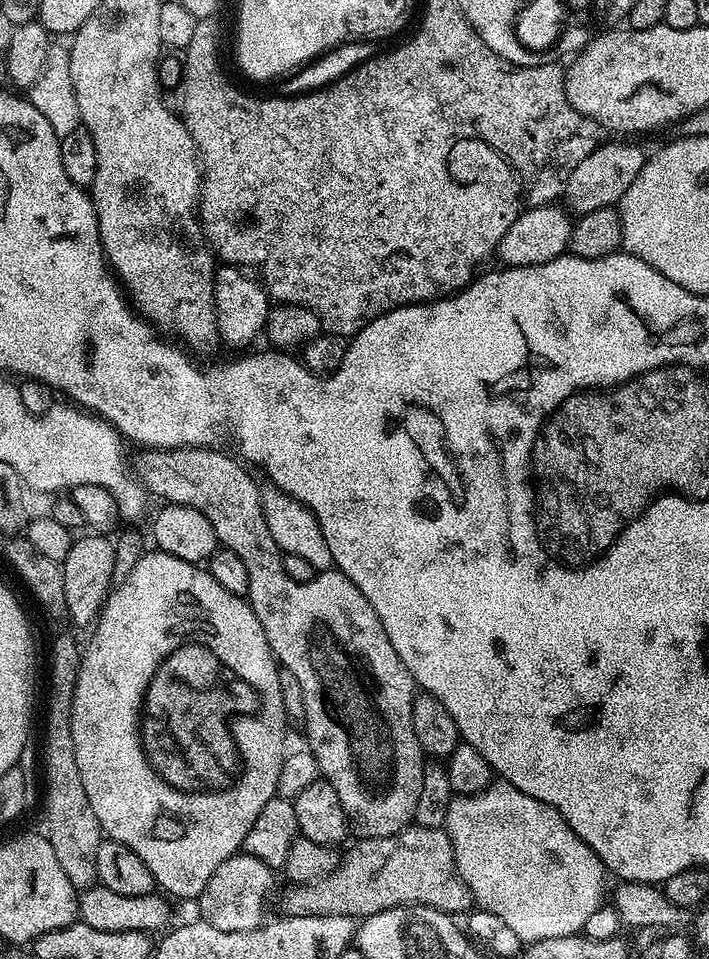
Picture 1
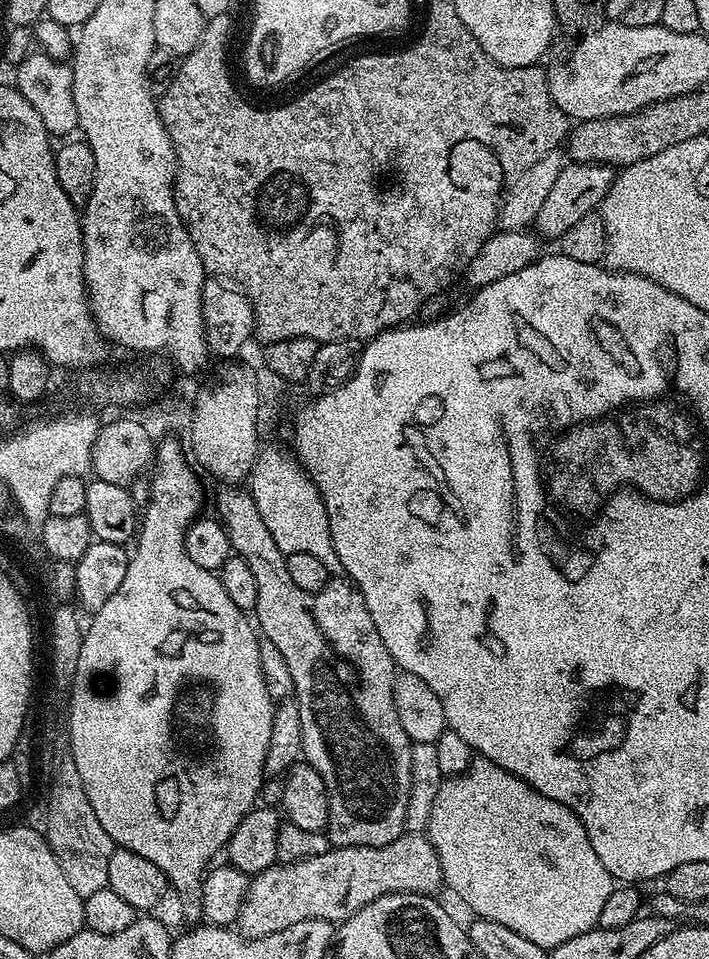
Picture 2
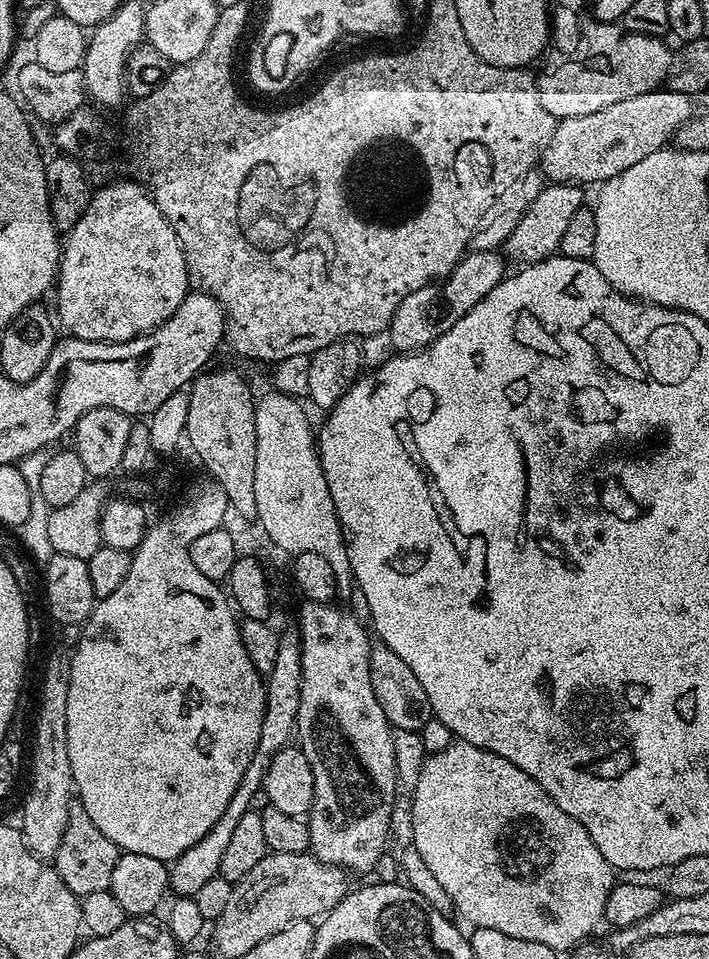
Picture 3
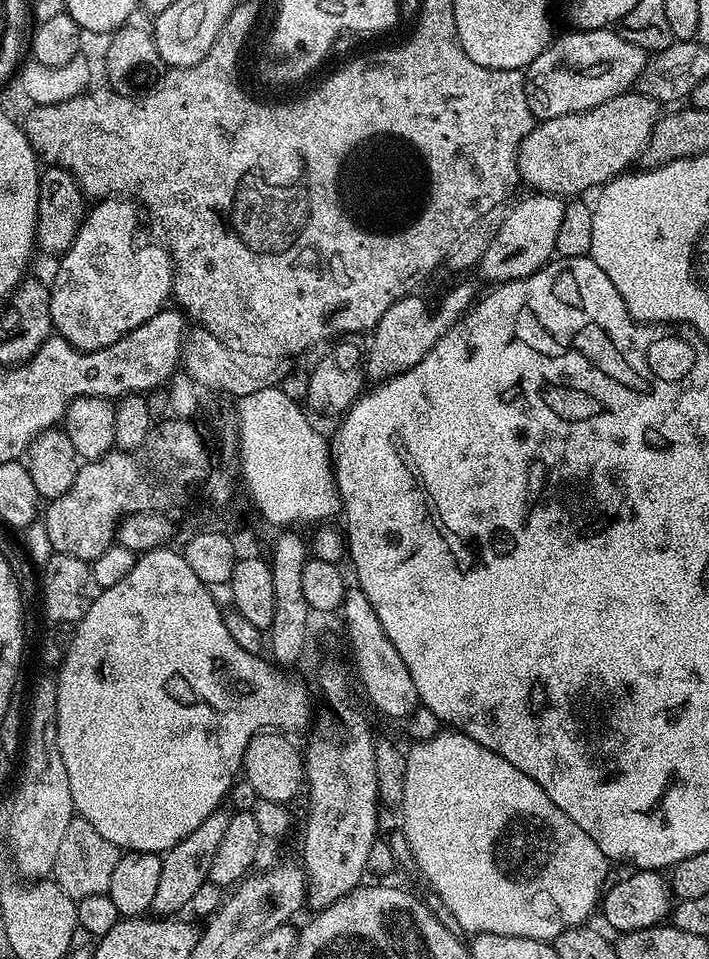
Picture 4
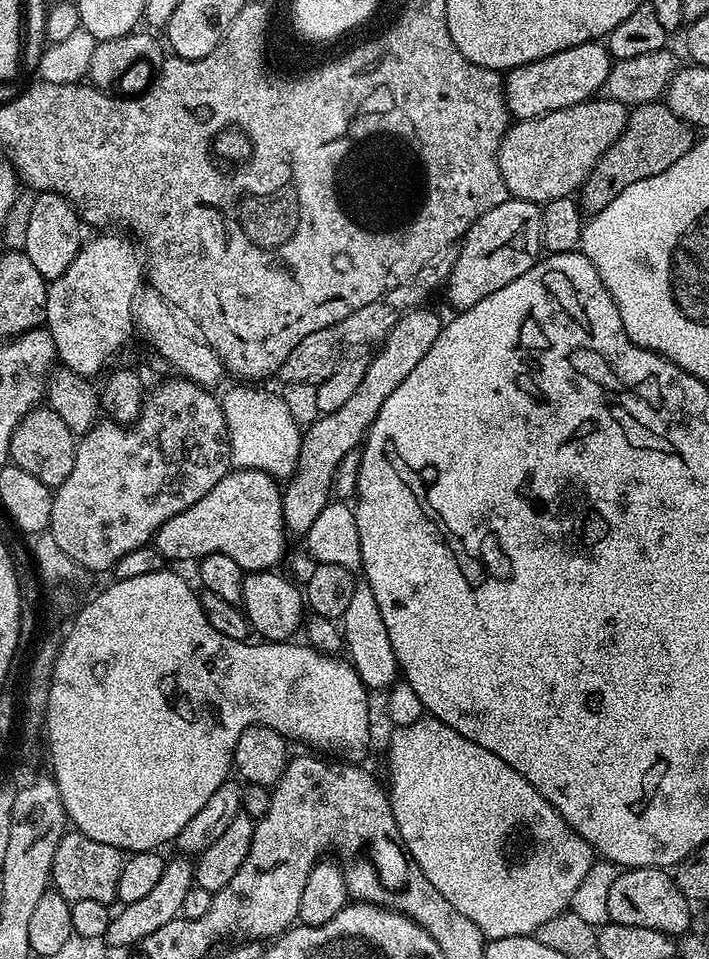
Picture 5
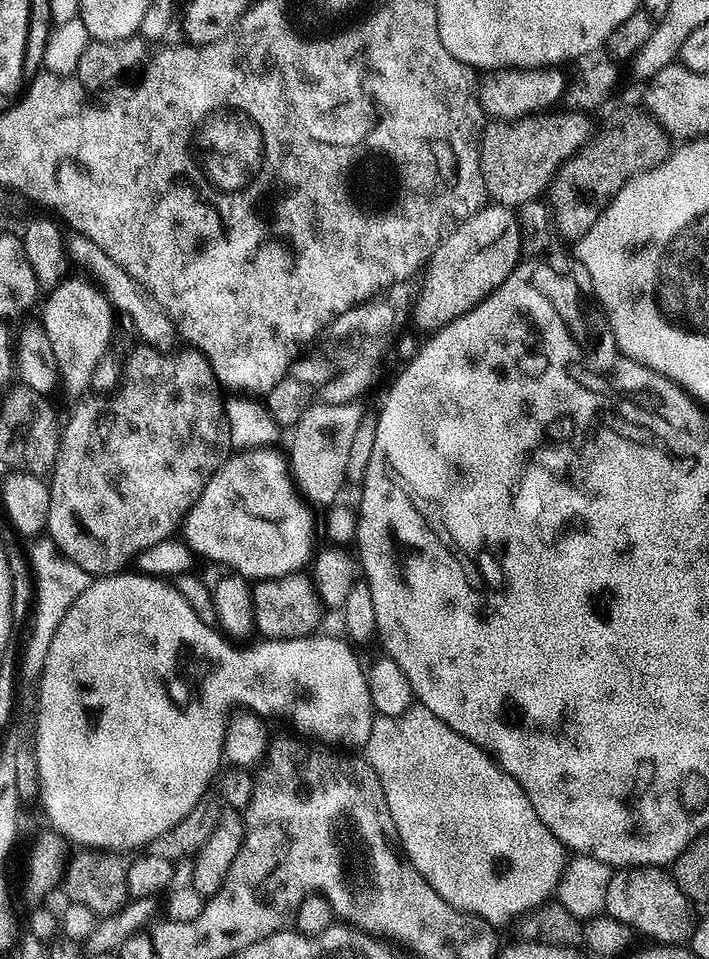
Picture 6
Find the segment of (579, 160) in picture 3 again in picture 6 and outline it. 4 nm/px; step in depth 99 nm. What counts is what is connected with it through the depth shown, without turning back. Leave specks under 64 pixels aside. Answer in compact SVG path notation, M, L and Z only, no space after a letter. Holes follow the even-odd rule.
M548 110L543 114L524 116L520 120L492 120L485 123L480 133L480 169L484 179L484 190L489 201L503 208L519 210L526 202L547 193L556 171L587 142L590 135L589 117L582 112Z

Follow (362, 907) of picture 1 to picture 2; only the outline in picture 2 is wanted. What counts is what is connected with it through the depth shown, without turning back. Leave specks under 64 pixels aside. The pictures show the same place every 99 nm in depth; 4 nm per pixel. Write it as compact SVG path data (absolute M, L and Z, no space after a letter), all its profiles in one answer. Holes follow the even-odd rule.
M405 831L386 846L329 847L326 854L299 860L297 864L275 863L249 879L246 898L235 922L247 940L278 934L294 922L348 920L362 906L391 892L436 894L444 884L438 854L427 835Z

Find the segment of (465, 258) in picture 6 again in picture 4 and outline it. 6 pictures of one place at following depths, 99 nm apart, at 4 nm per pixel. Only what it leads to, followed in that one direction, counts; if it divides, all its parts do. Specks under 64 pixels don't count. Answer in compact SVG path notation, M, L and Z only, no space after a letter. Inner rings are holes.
M528 194L500 220L500 229L491 233L488 244L478 263L478 271L496 284L507 280L521 280L543 268L553 259L556 250L558 226L562 222L565 201L559 196Z

